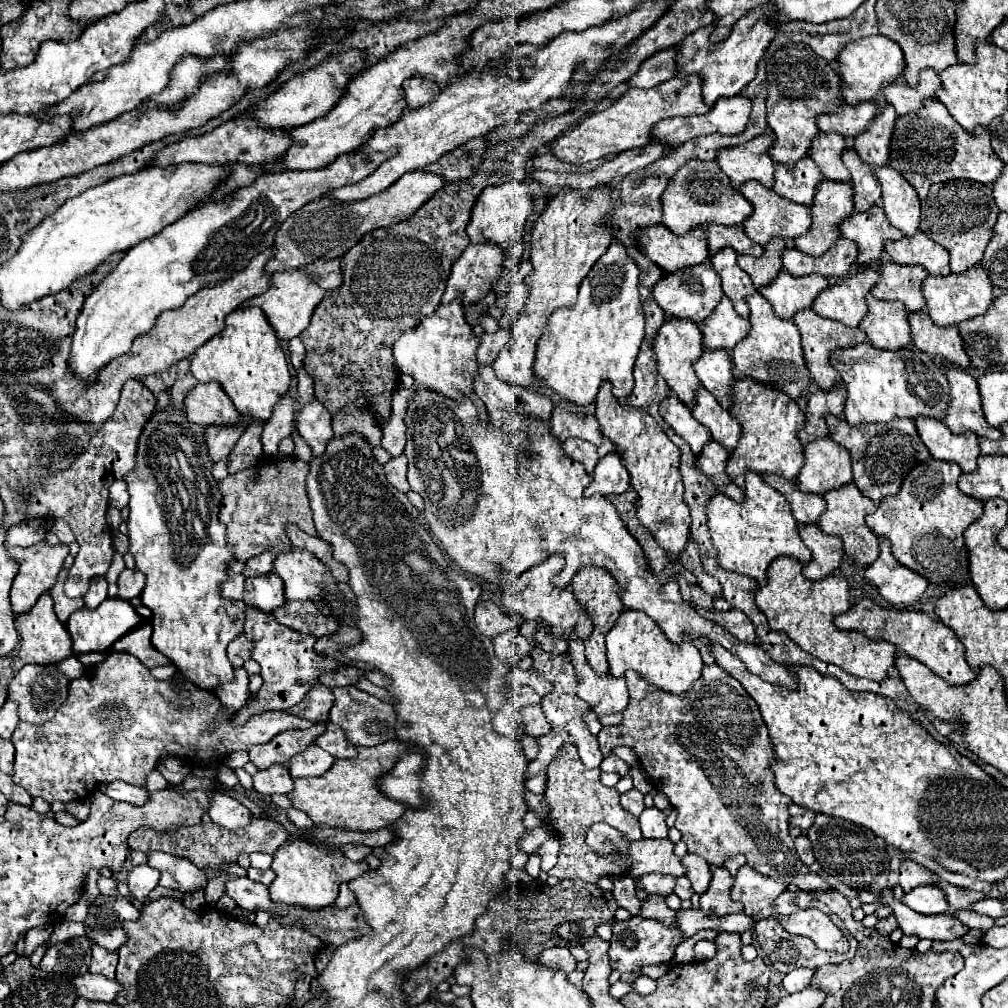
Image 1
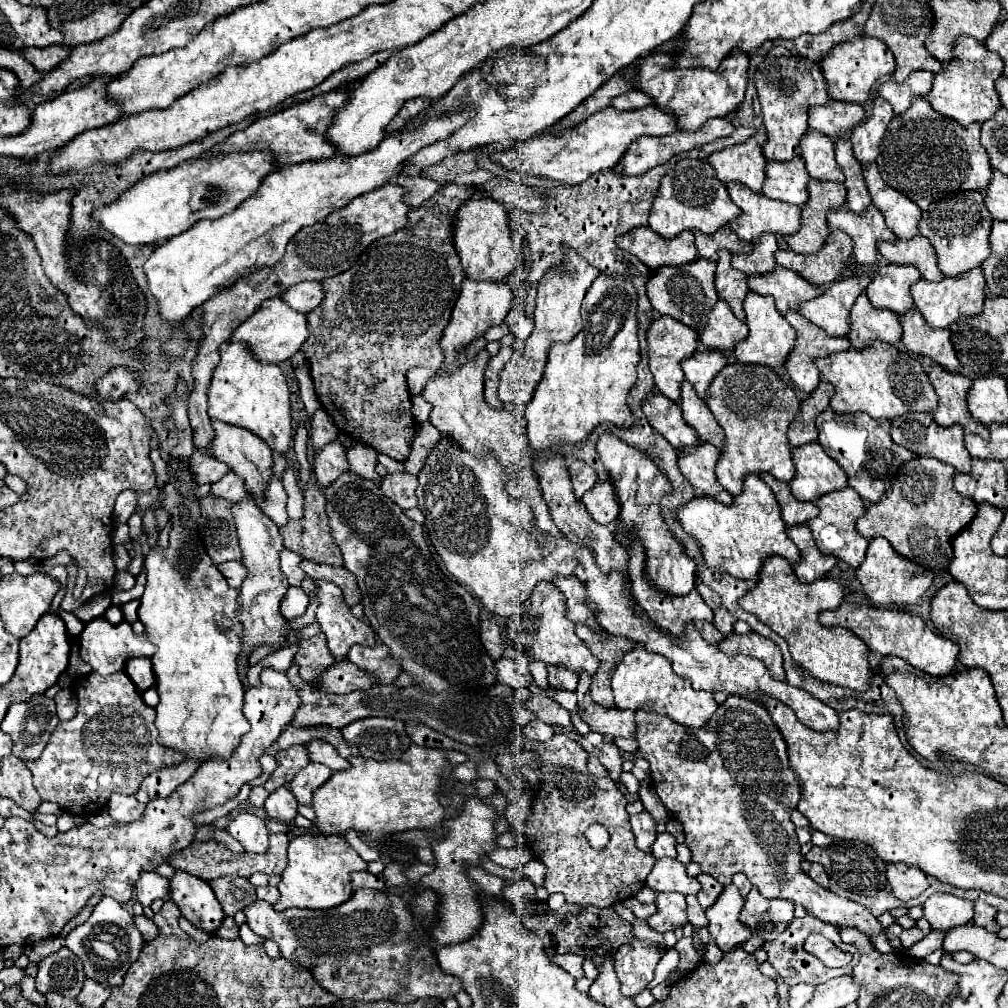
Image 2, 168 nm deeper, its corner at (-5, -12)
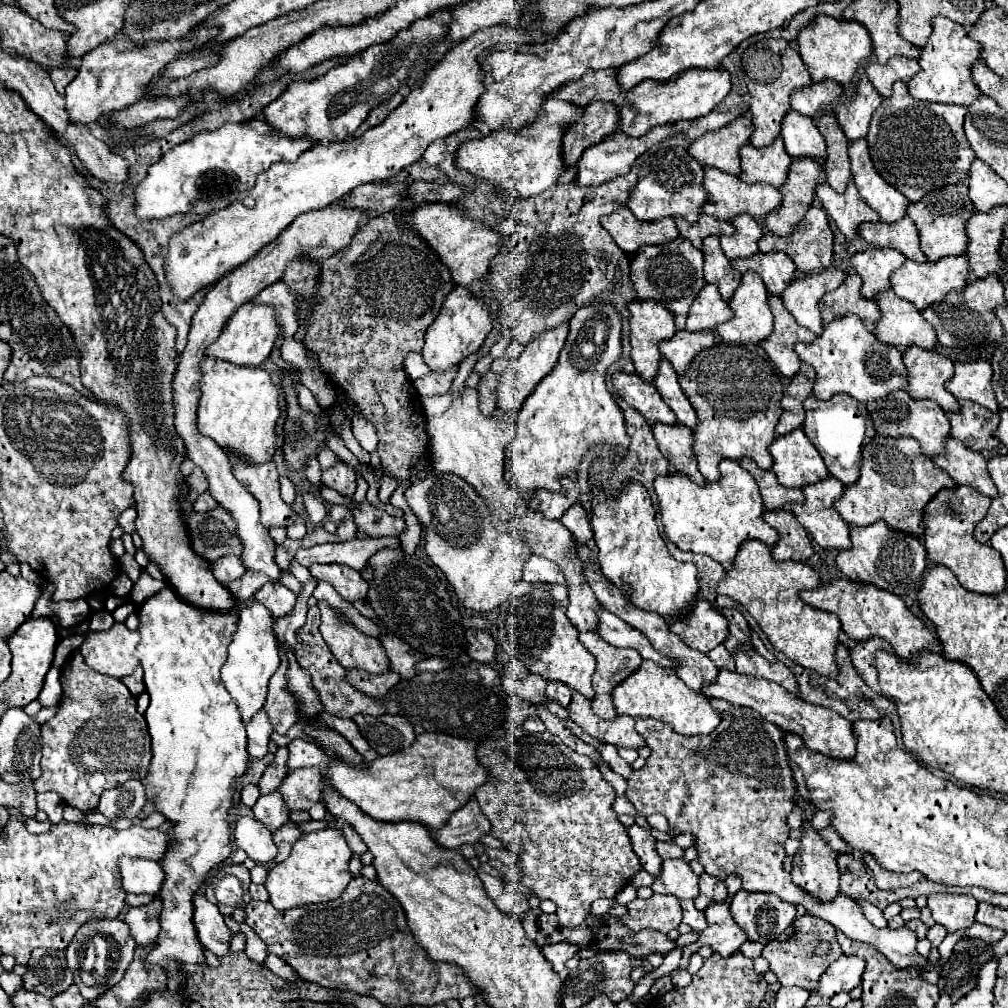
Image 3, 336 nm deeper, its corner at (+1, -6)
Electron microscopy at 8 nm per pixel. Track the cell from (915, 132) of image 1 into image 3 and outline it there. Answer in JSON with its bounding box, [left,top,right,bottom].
[866,81,974,201]

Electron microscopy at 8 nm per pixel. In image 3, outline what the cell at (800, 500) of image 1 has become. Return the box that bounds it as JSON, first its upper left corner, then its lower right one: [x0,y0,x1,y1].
[738,459,804,509]

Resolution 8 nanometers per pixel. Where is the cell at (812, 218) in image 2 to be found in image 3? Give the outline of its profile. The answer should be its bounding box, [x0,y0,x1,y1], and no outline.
[764,159,822,237]

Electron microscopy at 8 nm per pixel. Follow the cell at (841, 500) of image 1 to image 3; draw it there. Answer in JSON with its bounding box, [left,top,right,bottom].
[792,477,850,549]

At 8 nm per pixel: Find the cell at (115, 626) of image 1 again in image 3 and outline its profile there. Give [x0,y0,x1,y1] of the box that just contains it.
[80,623,138,679]

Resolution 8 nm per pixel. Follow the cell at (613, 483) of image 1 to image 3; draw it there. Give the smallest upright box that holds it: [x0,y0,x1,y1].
[560,505,592,545]

